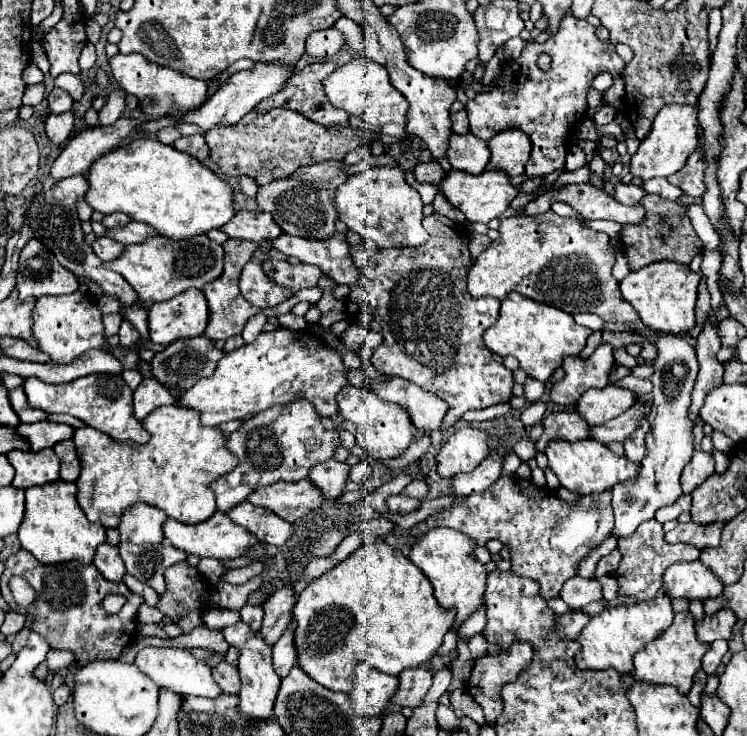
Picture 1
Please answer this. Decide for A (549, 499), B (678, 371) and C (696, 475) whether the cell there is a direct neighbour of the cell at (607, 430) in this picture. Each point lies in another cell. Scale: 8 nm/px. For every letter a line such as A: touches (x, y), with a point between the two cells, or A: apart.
A: apart
B: touches (652, 405)
C: apart

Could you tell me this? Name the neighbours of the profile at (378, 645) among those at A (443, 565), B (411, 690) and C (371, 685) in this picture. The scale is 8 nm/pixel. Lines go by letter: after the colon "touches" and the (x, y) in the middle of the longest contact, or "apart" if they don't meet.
A: touches (432, 588)
B: touches (409, 668)
C: touches (373, 669)

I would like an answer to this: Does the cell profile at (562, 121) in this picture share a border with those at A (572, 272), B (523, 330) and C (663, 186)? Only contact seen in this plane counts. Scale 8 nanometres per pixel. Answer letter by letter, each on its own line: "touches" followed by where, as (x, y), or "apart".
A: apart
B: apart
C: apart

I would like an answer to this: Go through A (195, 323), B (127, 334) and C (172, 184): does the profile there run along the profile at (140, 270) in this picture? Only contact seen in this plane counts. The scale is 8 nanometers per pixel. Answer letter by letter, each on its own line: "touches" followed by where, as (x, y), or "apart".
A: touches (176, 295)
B: apart
C: touches (180, 239)

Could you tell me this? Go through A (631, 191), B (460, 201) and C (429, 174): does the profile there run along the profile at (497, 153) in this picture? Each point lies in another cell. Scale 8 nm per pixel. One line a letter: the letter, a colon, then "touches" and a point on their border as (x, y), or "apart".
A: apart
B: touches (500, 170)
C: apart

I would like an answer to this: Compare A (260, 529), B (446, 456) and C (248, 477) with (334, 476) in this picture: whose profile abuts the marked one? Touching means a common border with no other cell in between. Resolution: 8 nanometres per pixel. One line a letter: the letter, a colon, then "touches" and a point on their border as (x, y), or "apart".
A: apart
B: apart
C: touches (317, 464)

